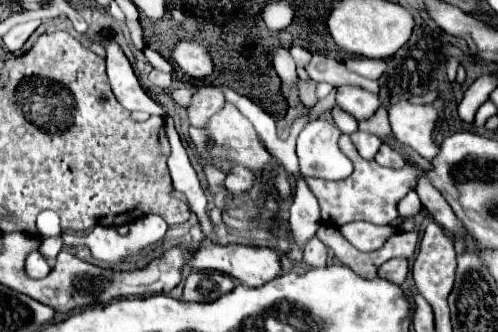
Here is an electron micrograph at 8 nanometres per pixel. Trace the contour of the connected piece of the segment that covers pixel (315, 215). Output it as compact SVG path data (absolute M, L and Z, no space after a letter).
M301 172L295 178L295 194L291 204L289 224L291 224L291 234L299 244L305 244L309 238L313 238L317 228L321 226L321 210L319 210L317 198L311 192Z

